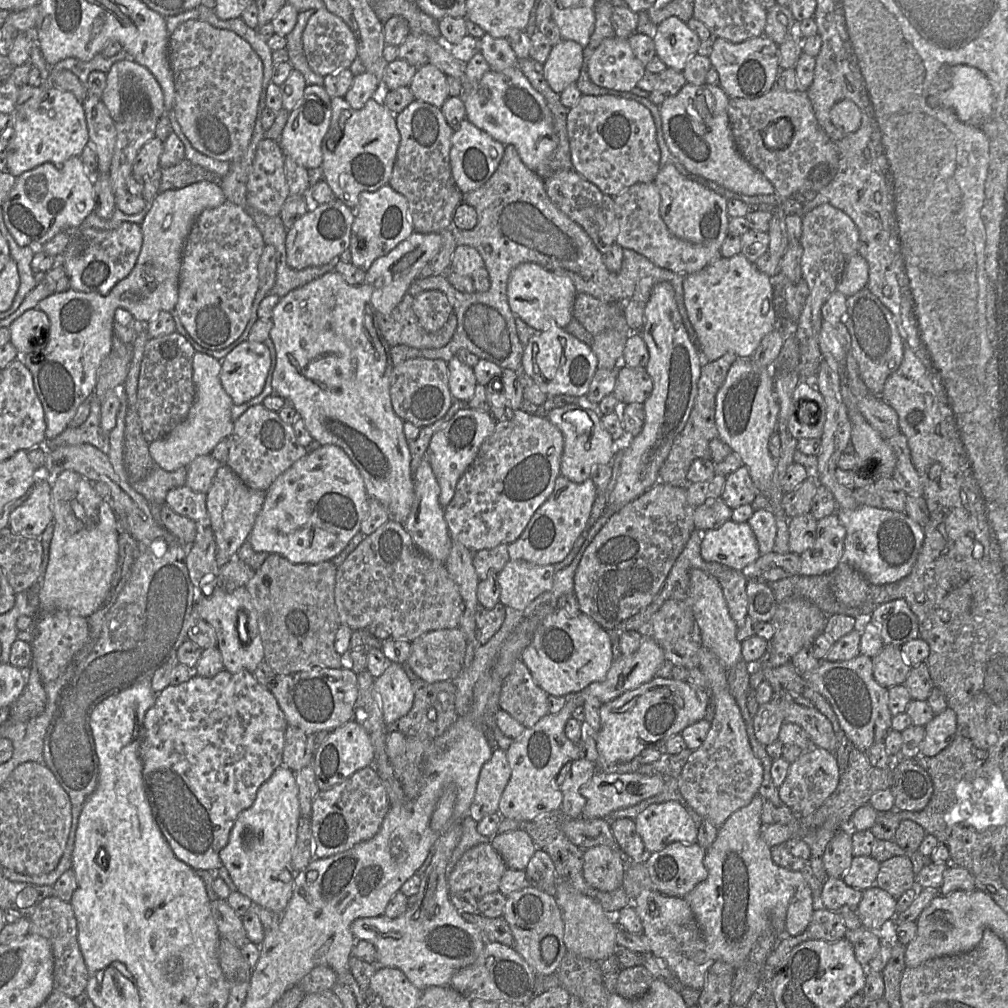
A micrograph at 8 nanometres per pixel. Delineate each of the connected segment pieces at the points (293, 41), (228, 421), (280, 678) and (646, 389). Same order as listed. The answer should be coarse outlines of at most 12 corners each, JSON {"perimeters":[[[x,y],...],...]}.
{"perimeters":[[[315,9],[299,12],[286,36],[288,62],[307,85],[324,85],[324,77],[309,67],[302,33]],[[194,353],[193,405],[148,447],[172,472],[231,436],[221,361]],[[349,666],[276,674],[287,726],[313,734],[353,719]],[[618,365],[614,396],[642,403],[653,390],[646,367]]]}

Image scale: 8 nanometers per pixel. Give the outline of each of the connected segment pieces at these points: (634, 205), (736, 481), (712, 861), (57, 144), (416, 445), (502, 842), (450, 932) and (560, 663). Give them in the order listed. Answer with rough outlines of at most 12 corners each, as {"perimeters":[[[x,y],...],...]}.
{"perimeters":[[[654,181],[612,198],[616,243],[657,266],[698,272],[720,249],[680,239]],[[742,465],[726,477],[722,499],[731,509],[759,491]],[[758,793],[705,851],[683,897],[713,961],[786,935],[812,869],[774,863]],[[50,88],[18,105],[5,149],[15,178],[89,143],[82,103]],[[454,399],[442,418],[422,427],[418,437],[409,441],[413,475],[426,456],[434,433],[456,412],[469,408],[467,401]],[[522,830],[496,834],[491,845],[507,868],[526,870],[537,850]],[[456,785],[431,816],[438,838],[416,903],[350,925],[378,966],[421,991],[449,986],[486,943],[449,898],[461,837]],[[558,607],[520,659],[548,695],[606,678],[608,631]]]}

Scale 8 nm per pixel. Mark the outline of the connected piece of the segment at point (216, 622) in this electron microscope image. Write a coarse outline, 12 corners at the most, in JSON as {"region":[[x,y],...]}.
{"region":[[218,586],[195,609],[215,632],[224,670],[264,660],[246,586]]}

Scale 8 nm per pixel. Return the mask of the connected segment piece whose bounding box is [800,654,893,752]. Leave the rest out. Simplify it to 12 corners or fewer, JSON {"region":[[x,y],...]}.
{"region":[[872,658],[822,660],[800,675],[829,702],[853,747],[892,729]]}

